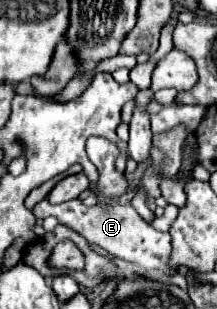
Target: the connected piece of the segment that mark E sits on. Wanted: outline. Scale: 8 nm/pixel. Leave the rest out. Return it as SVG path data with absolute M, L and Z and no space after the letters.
M79 198L63 202L63 204L51 204L49 200L41 200L33 208L33 214L35 214L35 218L41 218L41 220L47 216L55 216L61 224L71 226L81 236L85 236L91 244L107 250L115 258L135 262L147 270L159 270L159 272L163 270L169 276L175 274L175 270L169 270L165 266L165 262L171 254L171 236L167 232L159 232L159 230L151 228L129 204L105 204L105 206L89 208Z

